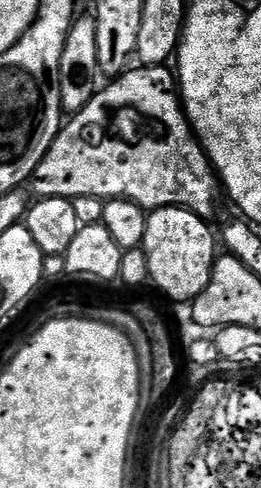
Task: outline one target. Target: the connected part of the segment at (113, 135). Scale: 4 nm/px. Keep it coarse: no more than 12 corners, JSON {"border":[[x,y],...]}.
{"border":[[140,65],[61,126],[31,194],[184,207],[222,184],[177,76]]}

